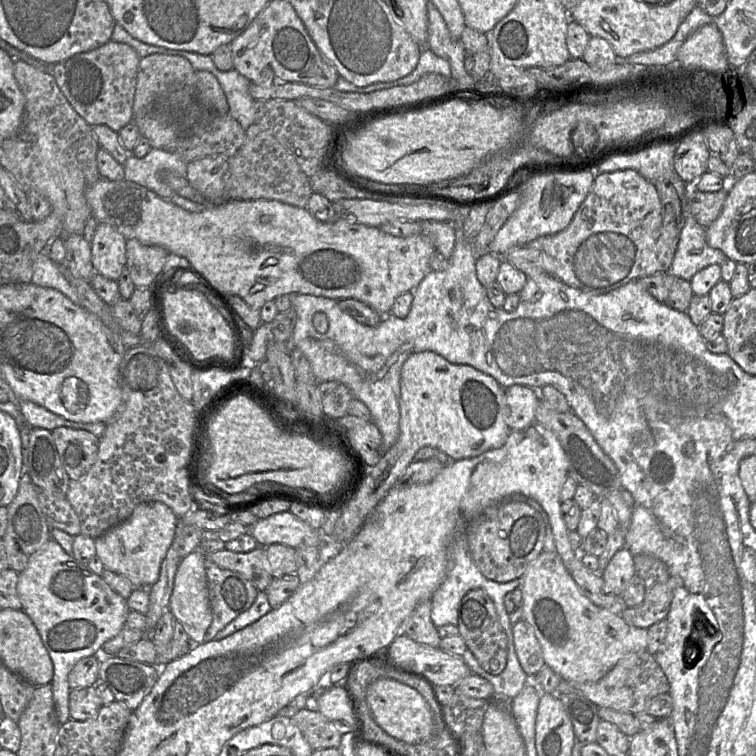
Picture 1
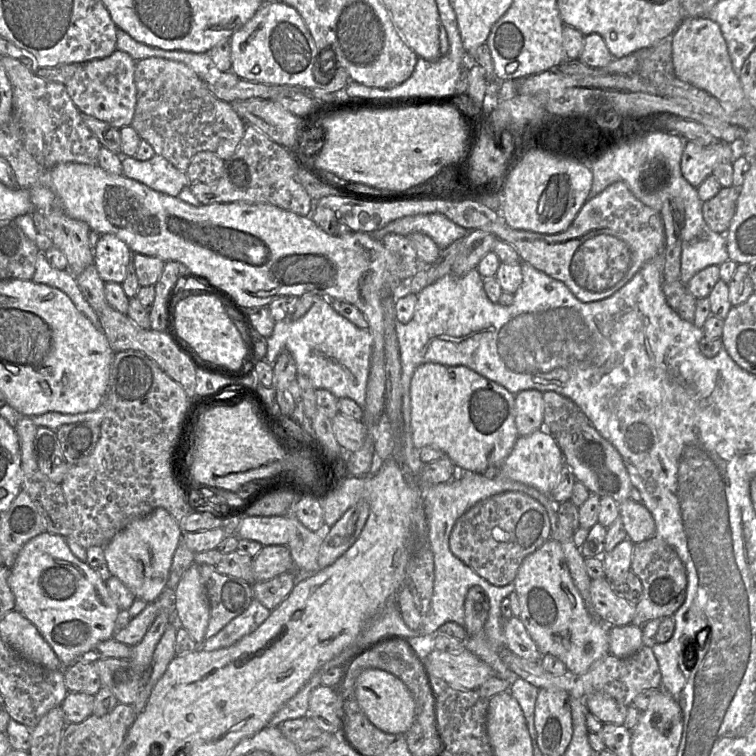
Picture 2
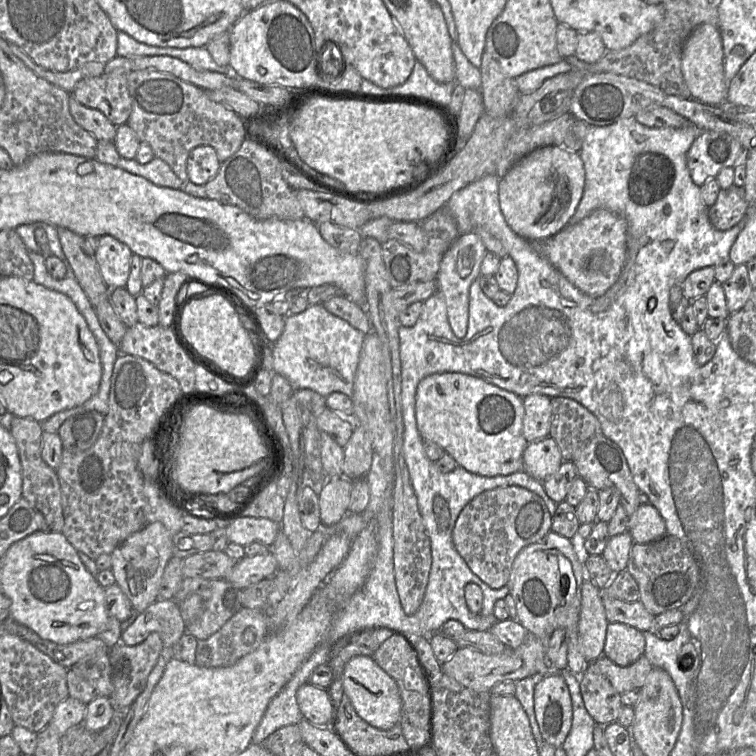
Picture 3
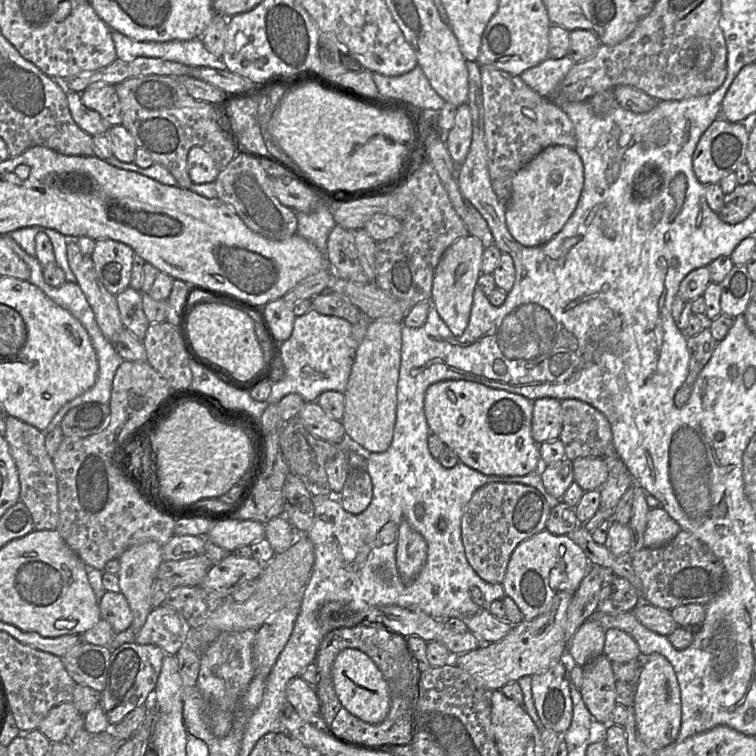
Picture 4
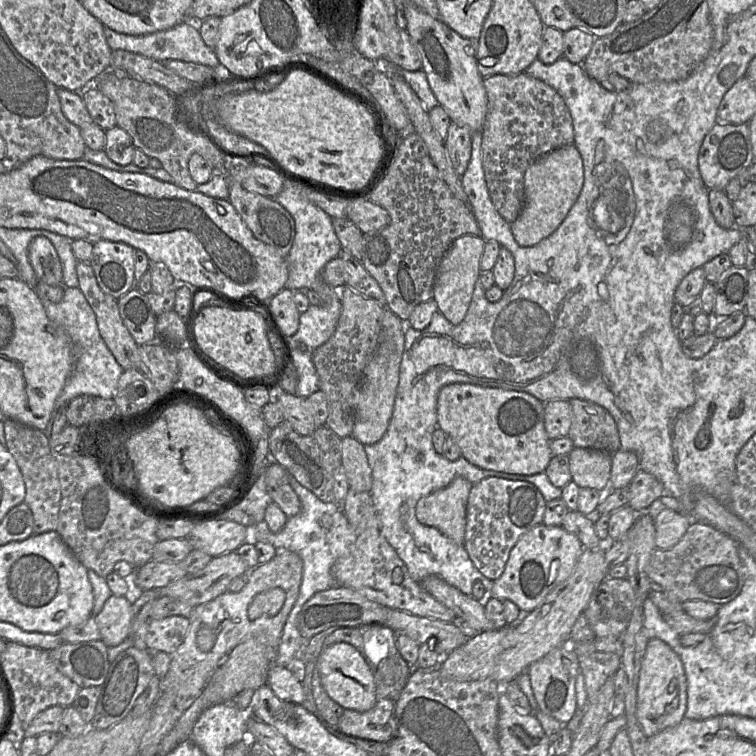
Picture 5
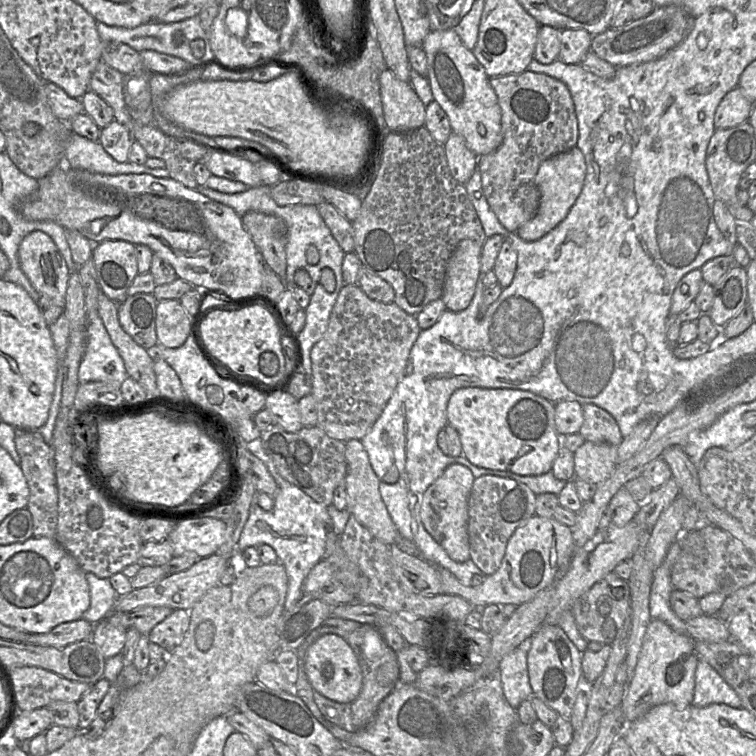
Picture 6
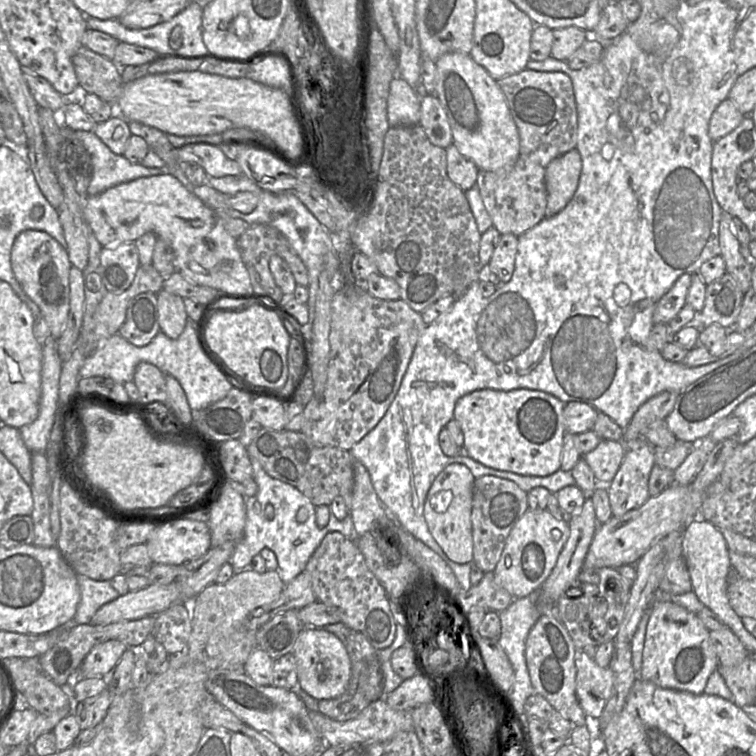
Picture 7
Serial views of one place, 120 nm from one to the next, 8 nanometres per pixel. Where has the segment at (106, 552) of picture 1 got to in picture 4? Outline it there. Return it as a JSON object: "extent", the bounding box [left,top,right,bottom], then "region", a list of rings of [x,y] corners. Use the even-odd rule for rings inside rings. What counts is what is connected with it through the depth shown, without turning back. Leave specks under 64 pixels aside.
{"extent":[118,541,163,634],"region":[[[154,541],[132,546],[118,561],[119,588],[131,610],[131,626],[136,634],[152,609],[151,589],[163,561],[162,546]]]}

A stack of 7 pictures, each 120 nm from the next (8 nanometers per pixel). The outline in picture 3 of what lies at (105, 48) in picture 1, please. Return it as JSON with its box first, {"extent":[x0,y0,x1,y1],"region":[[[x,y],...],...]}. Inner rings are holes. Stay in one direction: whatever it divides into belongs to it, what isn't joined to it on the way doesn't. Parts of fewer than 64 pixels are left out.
{"extent":[72,70,132,126],"region":[[[115,70],[96,77],[85,78],[75,85],[72,95],[82,105],[101,111],[115,126],[125,124],[132,111],[131,96],[127,82],[128,73],[130,72]]]}

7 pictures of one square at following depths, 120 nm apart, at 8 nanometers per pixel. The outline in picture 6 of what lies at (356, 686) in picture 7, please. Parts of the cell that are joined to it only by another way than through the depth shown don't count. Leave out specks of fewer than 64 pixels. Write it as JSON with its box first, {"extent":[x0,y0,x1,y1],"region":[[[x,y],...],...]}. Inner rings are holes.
{"extent":[302,616,400,732],"region":[[[331,616],[314,629],[302,645],[307,645],[316,636],[329,632],[330,628],[345,639],[354,651],[362,671],[362,687],[358,697],[352,703],[335,702],[315,690],[314,700],[328,721],[348,732],[354,732],[365,728],[373,720],[382,700],[396,688],[400,680],[400,667],[396,652],[387,645],[378,628],[357,621]]]}

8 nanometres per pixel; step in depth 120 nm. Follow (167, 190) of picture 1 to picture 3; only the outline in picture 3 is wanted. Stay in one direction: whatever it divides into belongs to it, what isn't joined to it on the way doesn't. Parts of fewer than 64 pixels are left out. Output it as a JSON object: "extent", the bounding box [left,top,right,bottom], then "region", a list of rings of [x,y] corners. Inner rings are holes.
{"extent":[116,156,183,189],"region":[[[120,156],[116,166],[142,176],[157,186],[181,189],[183,185],[183,181],[176,176],[170,166],[156,156],[145,164],[137,162],[135,158],[127,159]]]}

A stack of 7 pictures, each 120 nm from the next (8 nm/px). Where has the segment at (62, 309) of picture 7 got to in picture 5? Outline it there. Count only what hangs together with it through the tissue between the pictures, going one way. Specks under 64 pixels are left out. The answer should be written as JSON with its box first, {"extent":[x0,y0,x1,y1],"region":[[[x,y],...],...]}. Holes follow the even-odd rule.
{"extent":[28,237,63,286],"region":[[[35,237],[30,242],[28,257],[39,281],[52,286],[63,283],[62,263],[54,245],[48,238]]]}

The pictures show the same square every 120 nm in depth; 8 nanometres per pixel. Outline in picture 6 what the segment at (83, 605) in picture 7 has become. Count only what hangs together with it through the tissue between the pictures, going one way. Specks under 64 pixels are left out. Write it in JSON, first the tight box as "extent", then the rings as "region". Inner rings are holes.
{"extent":[82,572,118,624],"region":[[[90,572],[85,573],[85,577],[89,586],[90,605],[82,619],[96,624],[114,611],[118,594],[111,586],[109,579],[98,578]]]}

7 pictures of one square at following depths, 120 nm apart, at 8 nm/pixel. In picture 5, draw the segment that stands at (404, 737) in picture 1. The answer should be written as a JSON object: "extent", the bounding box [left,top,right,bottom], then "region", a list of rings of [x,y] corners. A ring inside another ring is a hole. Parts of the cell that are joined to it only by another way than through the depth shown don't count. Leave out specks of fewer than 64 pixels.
{"extent":[317,642,376,712],"region":[[[340,642],[323,648],[317,661],[321,684],[329,697],[344,709],[366,712],[376,704],[376,686],[370,666],[351,644]]]}

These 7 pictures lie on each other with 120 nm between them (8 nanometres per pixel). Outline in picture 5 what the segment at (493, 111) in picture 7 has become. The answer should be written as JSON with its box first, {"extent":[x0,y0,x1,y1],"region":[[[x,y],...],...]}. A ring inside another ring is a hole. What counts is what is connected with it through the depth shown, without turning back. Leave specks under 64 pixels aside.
{"extent":[402,5,487,131],"region":[[[405,5],[402,15],[405,29],[421,57],[422,70],[439,104],[451,121],[471,131],[481,131],[487,113],[487,93],[475,56],[469,56],[464,50],[464,39],[415,5]]]}

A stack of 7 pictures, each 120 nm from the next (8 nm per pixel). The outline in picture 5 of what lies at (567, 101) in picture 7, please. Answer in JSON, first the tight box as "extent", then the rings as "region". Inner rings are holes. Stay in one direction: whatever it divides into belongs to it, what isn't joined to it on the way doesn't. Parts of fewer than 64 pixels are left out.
{"extent":[482,74,574,224],"region":[[[496,74],[485,77],[483,84],[487,93],[487,113],[482,127],[482,166],[491,201],[502,216],[511,224],[524,206],[524,174],[529,165],[540,156],[574,143],[571,114],[563,98],[545,82],[527,75]]]}

